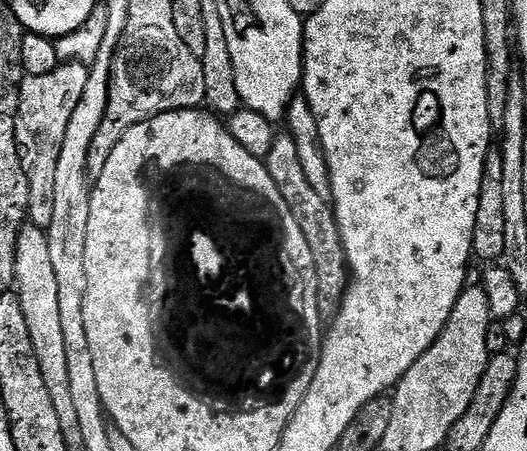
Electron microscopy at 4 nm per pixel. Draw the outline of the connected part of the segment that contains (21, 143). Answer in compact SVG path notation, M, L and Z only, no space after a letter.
M34 98L34 100L20 100L28 102L28 114L16 115L16 144L22 151L26 163L24 171L30 188L28 201L28 222L33 226L46 228L50 219L54 217L54 175L58 169L58 152L62 152L62 140L66 140L66 124L60 124L60 98Z

